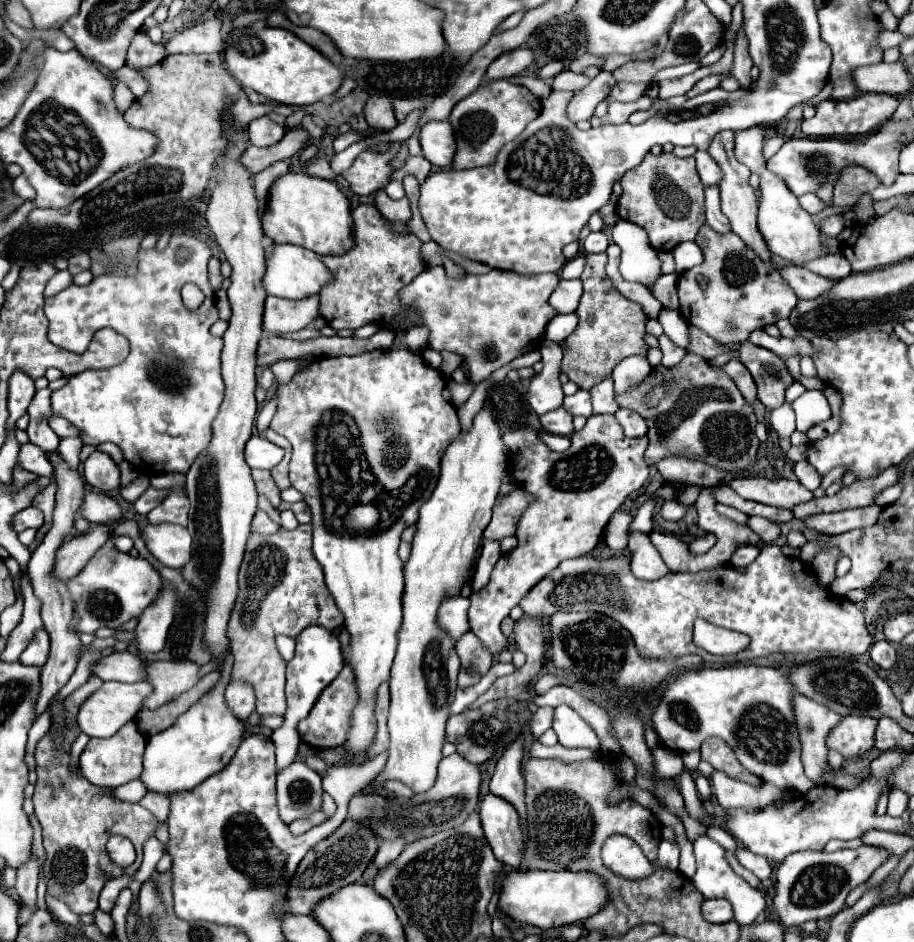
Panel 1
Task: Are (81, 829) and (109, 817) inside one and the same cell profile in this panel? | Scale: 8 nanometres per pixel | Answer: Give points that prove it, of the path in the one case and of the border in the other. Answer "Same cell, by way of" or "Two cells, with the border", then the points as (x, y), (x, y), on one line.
Same cell, by way of (95, 825)

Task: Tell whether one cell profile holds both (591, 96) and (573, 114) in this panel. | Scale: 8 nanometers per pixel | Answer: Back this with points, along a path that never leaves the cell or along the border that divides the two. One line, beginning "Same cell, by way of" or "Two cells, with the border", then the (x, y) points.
Same cell, by way of (582, 108)

